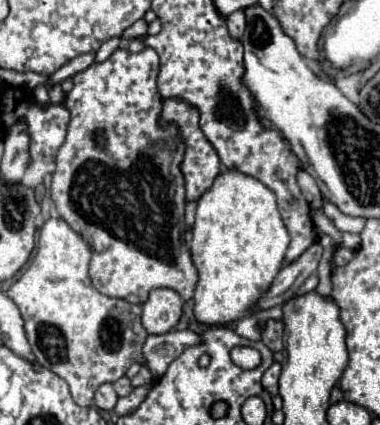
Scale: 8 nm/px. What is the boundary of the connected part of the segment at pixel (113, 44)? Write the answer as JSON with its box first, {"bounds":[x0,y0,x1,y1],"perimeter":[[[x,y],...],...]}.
{"bounds":[95,38,123,62],"perimeter":[[[111,38],[111,40],[103,42],[101,48],[97,50],[97,58],[95,58],[95,62],[103,62],[103,60],[107,60],[119,46],[123,46],[123,42],[121,42],[119,38]]]}

